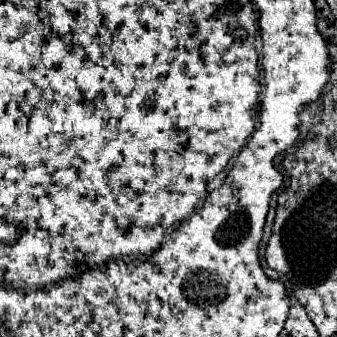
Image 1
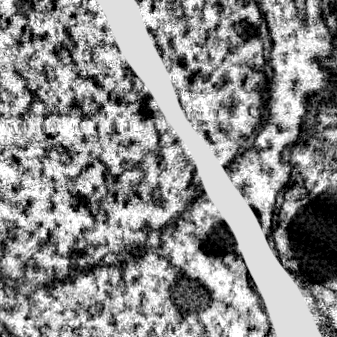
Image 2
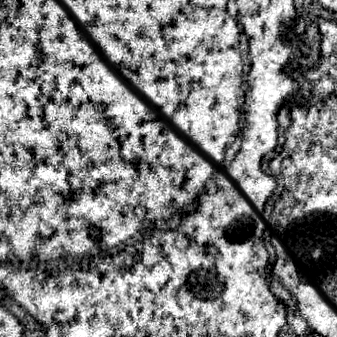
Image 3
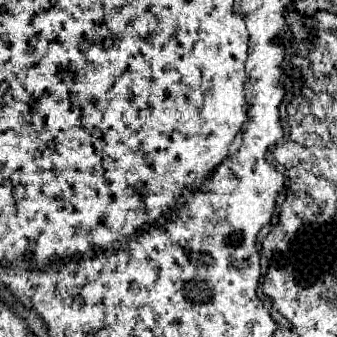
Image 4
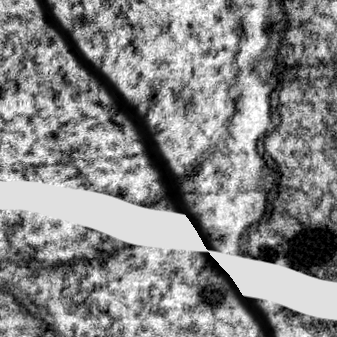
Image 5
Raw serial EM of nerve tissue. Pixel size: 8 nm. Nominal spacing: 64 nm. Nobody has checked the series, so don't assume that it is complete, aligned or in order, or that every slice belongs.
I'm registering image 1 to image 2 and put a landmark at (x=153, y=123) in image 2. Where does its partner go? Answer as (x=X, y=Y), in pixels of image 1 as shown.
(x=162, y=118)

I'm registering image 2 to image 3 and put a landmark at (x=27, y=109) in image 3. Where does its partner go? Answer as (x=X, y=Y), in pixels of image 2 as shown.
(x=10, y=124)

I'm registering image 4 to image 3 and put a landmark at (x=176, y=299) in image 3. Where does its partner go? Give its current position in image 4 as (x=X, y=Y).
(x=169, y=306)

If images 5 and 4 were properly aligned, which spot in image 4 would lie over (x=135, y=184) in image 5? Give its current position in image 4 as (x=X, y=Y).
(x=112, y=213)

